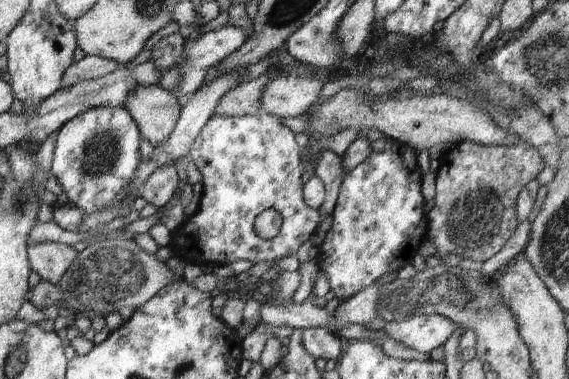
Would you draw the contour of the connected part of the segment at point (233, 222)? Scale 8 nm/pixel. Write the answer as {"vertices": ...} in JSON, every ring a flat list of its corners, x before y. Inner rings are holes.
{"vertices":[[264,112,257,113,255,116,243,116,243,117,212,117,205,124,205,127,201,129,201,133,197,135,195,141,191,144,187,160,192,160,195,163,195,167,199,169,203,176,202,194,200,197,199,207,195,215,187,218,181,226,180,232,173,231,171,234,170,248,173,250,175,256,180,257,185,262,196,263,197,265,221,265,231,264,233,261,239,259,245,259,245,261,251,261,251,263,261,263,261,261,279,261,281,258,287,258,288,256,295,256,299,247,305,243,310,237,317,231,320,221,322,220,323,213,320,210,307,207,305,200,303,199,302,187,304,186,302,181,302,173,304,165,301,162,301,153,304,148,299,147,295,134,287,125,283,125,283,121,276,115,267,114],[267,208,273,208,275,211,279,211,280,216,283,218,279,233,274,238,262,238,256,233,254,229,254,222,257,219,259,213,263,213]]}

